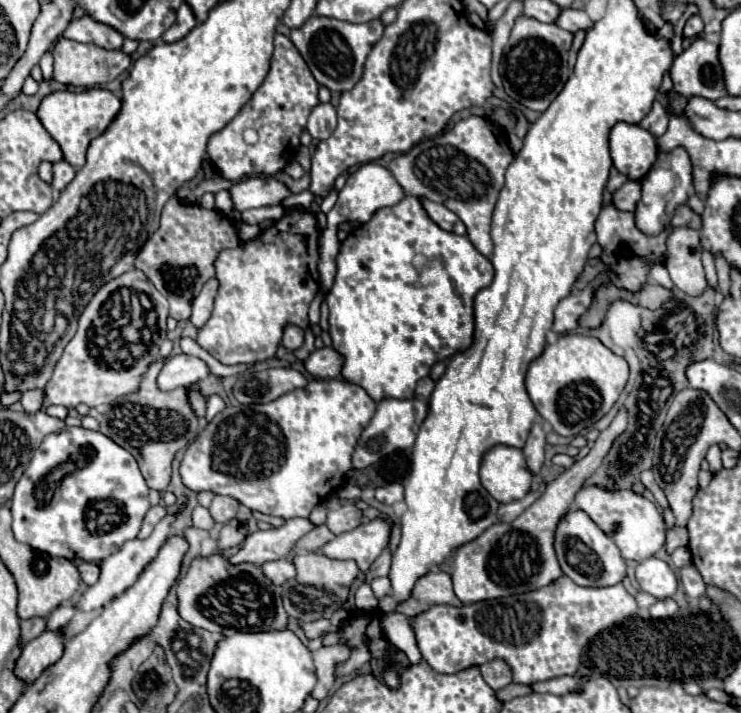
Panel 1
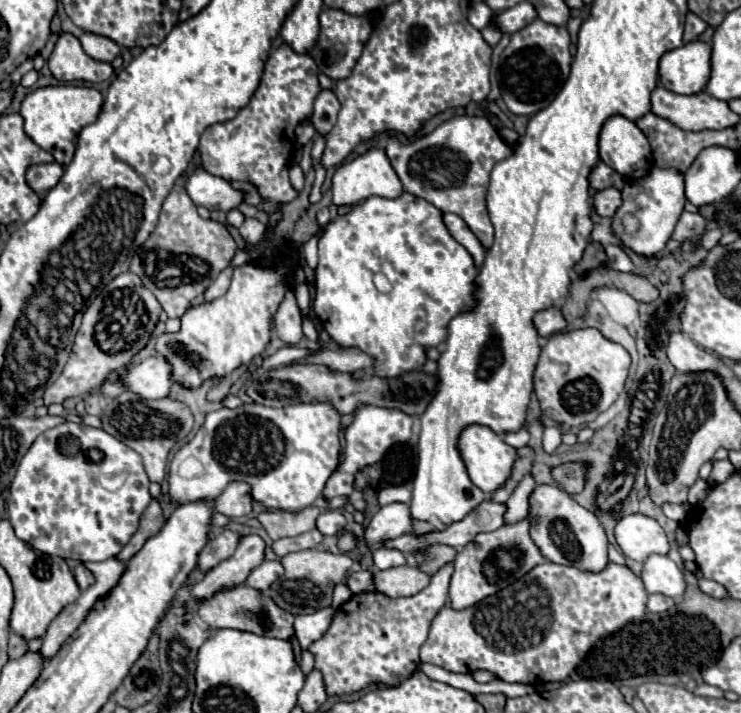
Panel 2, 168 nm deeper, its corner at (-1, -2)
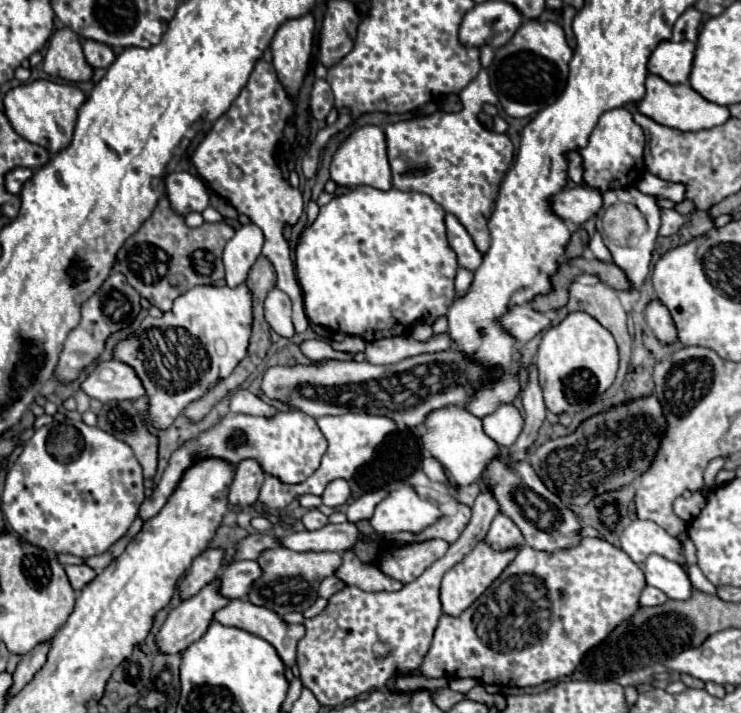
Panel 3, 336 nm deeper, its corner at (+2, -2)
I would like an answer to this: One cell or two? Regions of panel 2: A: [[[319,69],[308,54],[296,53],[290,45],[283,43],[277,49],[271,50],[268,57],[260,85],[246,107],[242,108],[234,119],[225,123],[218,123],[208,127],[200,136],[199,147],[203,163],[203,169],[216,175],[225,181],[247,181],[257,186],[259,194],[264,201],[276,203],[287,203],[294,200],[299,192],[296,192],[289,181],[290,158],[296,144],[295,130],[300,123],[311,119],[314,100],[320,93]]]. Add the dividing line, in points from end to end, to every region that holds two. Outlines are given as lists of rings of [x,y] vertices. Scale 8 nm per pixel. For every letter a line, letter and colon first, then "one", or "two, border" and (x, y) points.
A: one

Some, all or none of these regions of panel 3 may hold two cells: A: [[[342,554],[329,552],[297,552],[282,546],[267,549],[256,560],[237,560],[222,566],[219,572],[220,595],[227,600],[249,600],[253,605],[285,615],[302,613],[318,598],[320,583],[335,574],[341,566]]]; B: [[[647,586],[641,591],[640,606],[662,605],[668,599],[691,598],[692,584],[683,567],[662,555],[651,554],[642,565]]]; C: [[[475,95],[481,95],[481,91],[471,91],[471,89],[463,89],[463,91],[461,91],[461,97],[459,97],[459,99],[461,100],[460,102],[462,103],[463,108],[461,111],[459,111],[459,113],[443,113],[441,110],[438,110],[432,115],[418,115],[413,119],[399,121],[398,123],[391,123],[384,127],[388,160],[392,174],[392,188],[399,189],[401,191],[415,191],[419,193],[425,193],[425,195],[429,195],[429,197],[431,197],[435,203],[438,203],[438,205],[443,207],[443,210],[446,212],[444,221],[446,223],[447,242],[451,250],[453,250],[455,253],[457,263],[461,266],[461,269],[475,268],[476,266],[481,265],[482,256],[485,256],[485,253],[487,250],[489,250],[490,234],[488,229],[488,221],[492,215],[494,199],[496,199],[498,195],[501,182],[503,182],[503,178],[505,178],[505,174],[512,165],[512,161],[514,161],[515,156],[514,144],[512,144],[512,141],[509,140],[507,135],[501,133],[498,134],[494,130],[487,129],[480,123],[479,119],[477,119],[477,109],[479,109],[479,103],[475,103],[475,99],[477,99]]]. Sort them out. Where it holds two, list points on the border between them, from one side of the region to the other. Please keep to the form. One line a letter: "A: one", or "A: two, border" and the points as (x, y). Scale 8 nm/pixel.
A: two, border (256, 559), (261, 572), (248, 588), (245, 596), (246, 599)
B: two, border (648, 584), (656, 586), (668, 598)
C: two, border (446, 214), (449, 213), (454, 216), (464, 228), (481, 256)

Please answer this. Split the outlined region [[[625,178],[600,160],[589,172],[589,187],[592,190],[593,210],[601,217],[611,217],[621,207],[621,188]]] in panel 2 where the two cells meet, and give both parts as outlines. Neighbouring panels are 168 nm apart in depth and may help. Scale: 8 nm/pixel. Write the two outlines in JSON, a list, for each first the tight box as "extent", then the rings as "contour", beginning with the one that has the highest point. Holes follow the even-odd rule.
[{"extent":[589,160,625,193],"contour":[[[600,160],[596,167],[592,168],[592,172],[589,172],[589,187],[591,187],[592,193],[615,187],[618,190],[625,187],[625,178],[617,171],[614,171],[612,167],[603,163]]]},{"extent":[592,187,622,218],"contour":[[[615,187],[592,193],[592,196],[593,210],[601,217],[613,218],[613,215],[615,215],[622,204],[621,190]]]}]

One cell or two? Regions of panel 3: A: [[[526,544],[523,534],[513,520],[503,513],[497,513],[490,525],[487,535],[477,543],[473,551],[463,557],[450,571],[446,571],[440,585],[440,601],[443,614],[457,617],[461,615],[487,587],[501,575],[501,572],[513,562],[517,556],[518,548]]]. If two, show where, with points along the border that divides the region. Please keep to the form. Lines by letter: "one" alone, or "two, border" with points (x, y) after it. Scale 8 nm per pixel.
A: two, border (482, 540), (497, 550), (517, 548)

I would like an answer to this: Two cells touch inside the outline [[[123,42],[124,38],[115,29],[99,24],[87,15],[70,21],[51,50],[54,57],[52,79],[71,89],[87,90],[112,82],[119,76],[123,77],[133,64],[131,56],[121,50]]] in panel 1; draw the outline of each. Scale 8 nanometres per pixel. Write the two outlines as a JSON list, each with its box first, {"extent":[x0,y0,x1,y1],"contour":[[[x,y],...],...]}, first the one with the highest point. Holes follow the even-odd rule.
[{"extent":[62,15,124,50],"contour":[[[87,15],[70,21],[69,26],[63,30],[62,36],[108,50],[121,50],[124,44],[124,38],[115,29],[109,25],[99,24]]]},{"extent":[51,36,133,90],"contour":[[[63,36],[55,40],[51,51],[54,57],[52,79],[56,79],[59,83],[75,90],[87,90],[112,82],[119,76],[123,77],[133,64],[131,56],[126,55],[122,50],[103,49],[97,45],[79,43]]]}]

